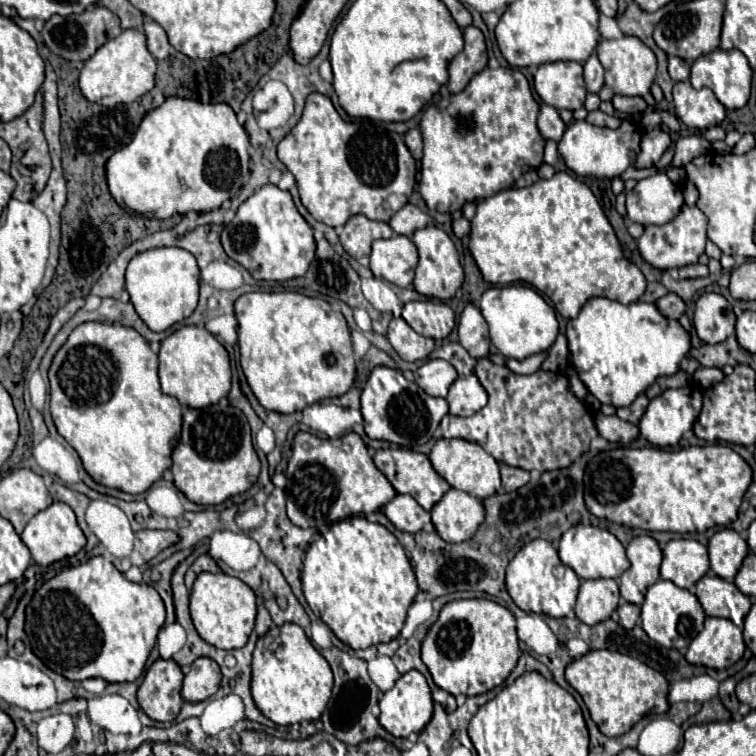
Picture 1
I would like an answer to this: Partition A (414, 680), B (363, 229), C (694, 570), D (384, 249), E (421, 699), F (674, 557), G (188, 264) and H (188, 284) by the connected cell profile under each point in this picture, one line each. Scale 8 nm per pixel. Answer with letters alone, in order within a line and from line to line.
A E
B
C F
D
G H

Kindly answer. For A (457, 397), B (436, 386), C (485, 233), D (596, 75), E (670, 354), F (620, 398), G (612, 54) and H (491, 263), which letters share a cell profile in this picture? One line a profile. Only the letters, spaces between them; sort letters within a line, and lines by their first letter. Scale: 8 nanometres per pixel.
A
B
C H
D
E F
G

